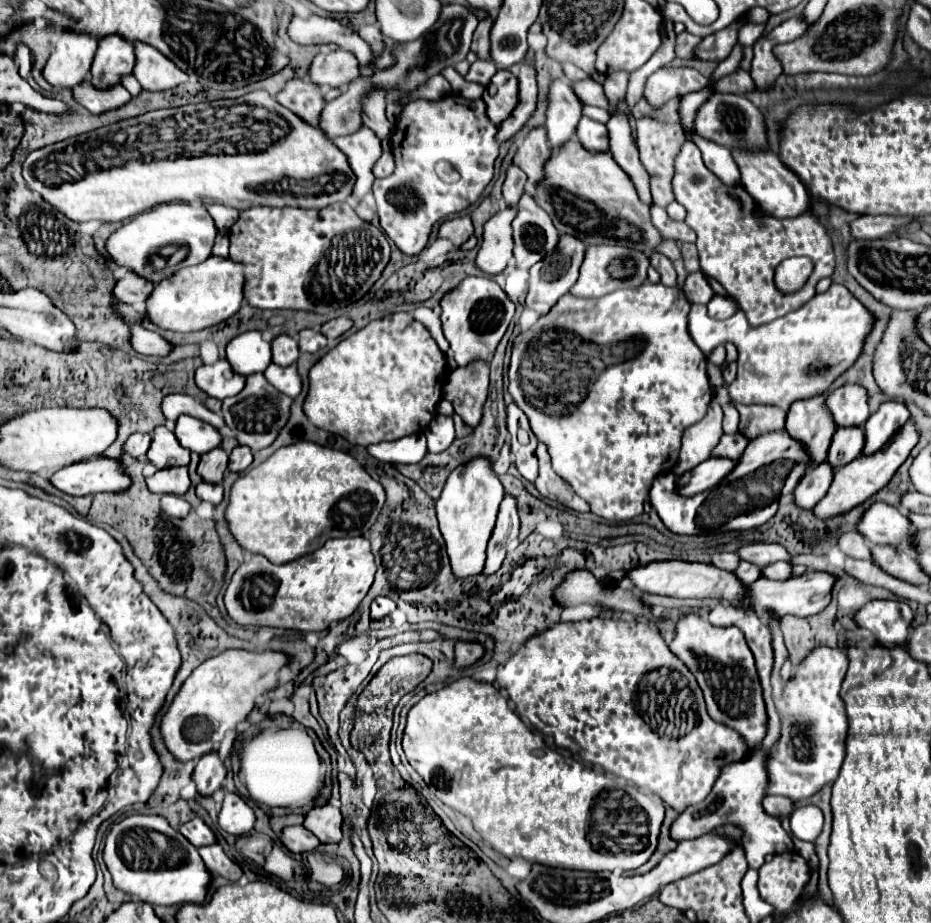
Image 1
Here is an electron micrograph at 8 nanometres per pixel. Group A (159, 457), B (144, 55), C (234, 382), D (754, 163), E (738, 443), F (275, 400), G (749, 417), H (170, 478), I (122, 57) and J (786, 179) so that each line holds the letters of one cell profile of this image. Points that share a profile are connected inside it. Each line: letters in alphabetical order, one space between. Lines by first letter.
A
B
C
D J
E
F
G
H
I

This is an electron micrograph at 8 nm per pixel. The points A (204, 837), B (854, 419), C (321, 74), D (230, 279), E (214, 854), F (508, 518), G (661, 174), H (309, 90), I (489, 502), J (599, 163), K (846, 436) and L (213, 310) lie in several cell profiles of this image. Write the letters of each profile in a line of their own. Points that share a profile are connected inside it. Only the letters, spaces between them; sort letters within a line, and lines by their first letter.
A
B
C
D L
E
F
G
H
I
J
K

